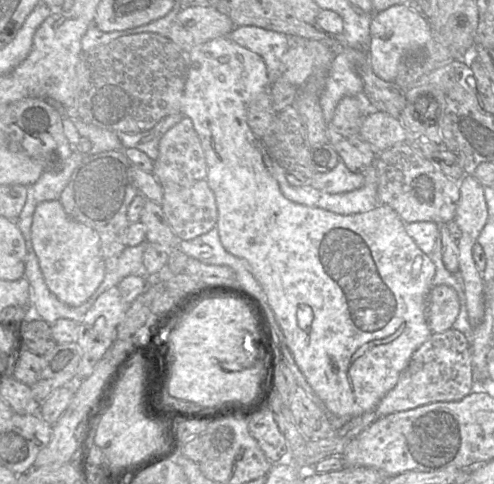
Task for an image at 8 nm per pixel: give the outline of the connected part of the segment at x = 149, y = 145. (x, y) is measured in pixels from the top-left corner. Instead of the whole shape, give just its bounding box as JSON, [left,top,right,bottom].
[115,113,184,161]

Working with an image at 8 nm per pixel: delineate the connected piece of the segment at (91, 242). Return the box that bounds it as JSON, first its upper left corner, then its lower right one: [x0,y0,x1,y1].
[31,200,105,305]

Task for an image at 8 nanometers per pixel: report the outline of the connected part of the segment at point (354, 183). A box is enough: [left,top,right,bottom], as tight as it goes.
[308,159,364,194]

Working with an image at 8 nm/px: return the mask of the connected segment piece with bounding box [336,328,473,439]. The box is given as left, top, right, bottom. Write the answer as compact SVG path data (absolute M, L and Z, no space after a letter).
M450 328L429 337L412 355L395 387L370 412L353 417L336 431L343 439L352 439L376 420L389 414L406 411L434 402L458 401L472 392L473 371L471 346L465 335Z

